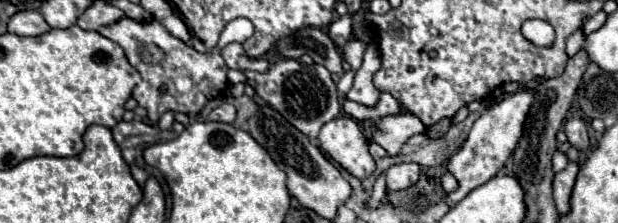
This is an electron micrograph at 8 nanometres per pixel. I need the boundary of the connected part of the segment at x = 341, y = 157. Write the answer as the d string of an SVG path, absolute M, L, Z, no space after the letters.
M333 119L323 125L319 145L323 153L357 179L365 179L375 171L375 161L369 155L369 141L355 119Z

